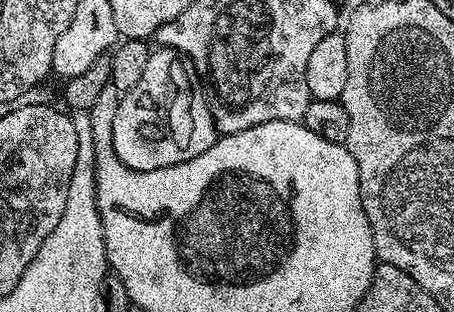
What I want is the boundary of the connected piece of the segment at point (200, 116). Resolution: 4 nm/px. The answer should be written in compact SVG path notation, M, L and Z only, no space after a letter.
M163 48L153 49L150 60L146 60L146 69L142 71L142 80L138 80L134 88L123 91L118 104L118 112L114 116L112 143L118 160L126 164L126 168L135 170L170 168L174 164L194 160L194 156L202 156L206 148L215 144L218 131L216 122L212 118L213 107L204 103L203 96L196 91L196 86L192 83L193 75L190 70L190 75L188 75L187 69L189 70L189 67L185 59L176 51Z

